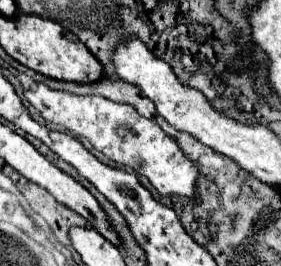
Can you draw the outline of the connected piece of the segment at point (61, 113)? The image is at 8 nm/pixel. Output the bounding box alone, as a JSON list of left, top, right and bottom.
[38,88,200,198]

